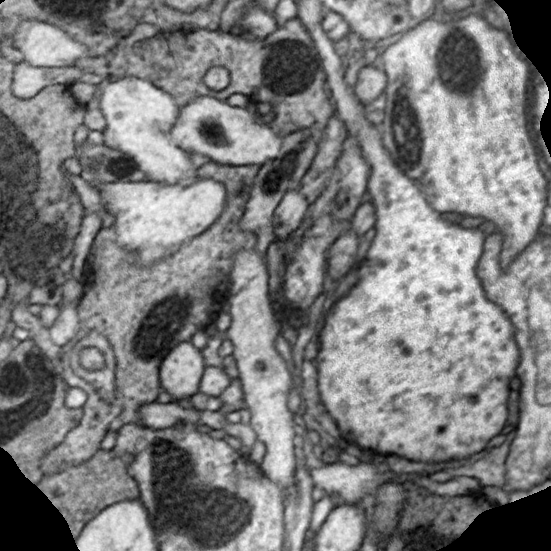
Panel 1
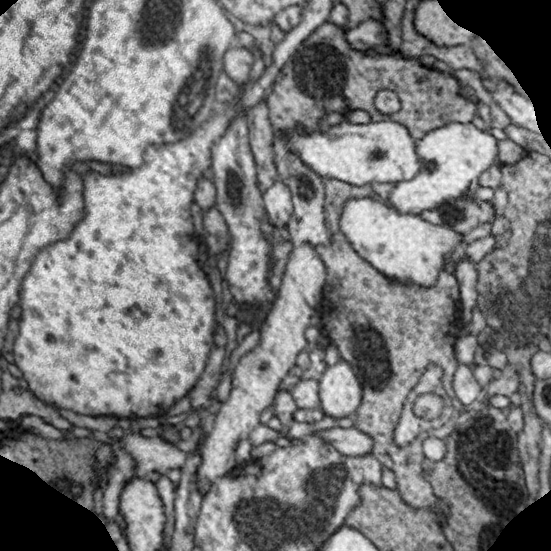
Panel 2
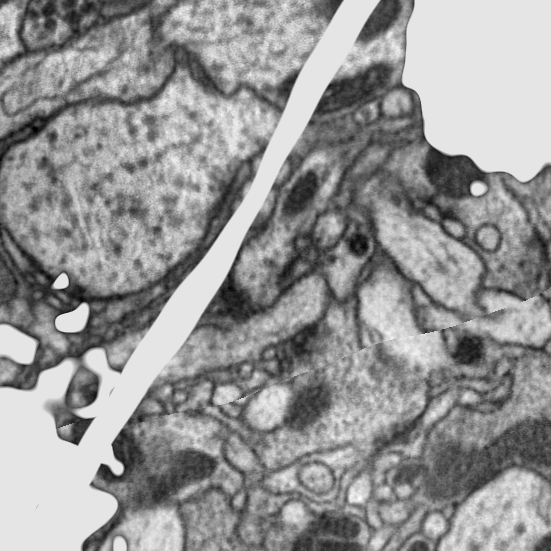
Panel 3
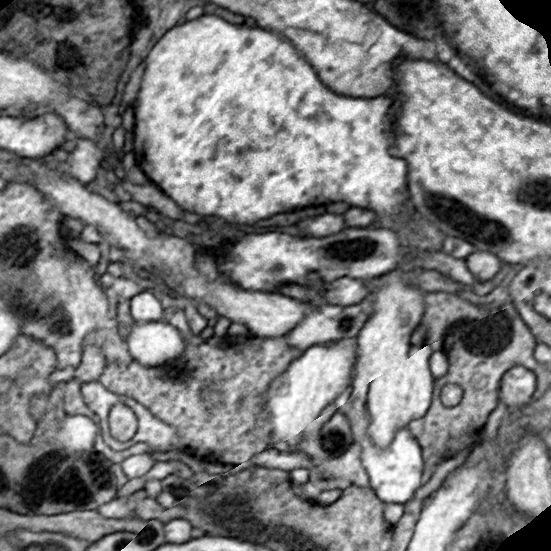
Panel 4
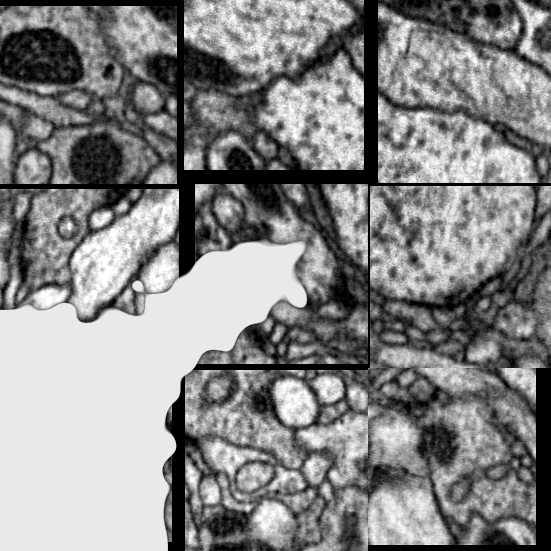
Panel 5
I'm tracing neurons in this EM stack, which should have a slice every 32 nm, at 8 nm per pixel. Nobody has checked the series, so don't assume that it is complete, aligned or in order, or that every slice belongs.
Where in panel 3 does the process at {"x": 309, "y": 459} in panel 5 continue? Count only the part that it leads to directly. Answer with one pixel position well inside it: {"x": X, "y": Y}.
{"x": 240, "y": 454}

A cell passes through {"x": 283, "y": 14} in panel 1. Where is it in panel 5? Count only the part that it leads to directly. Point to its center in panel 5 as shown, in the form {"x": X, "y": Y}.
{"x": 35, "y": 129}

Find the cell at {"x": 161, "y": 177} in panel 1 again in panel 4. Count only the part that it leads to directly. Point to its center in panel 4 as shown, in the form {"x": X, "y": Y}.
{"x": 394, "y": 472}

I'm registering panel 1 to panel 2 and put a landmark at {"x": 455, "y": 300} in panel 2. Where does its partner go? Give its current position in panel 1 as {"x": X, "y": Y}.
{"x": 95, "y": 249}

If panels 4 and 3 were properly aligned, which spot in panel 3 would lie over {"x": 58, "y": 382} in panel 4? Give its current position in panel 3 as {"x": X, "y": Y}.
{"x": 242, "y": 502}

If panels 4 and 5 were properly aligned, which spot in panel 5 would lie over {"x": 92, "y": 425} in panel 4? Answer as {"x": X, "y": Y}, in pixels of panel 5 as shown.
{"x": 269, "y": 502}

